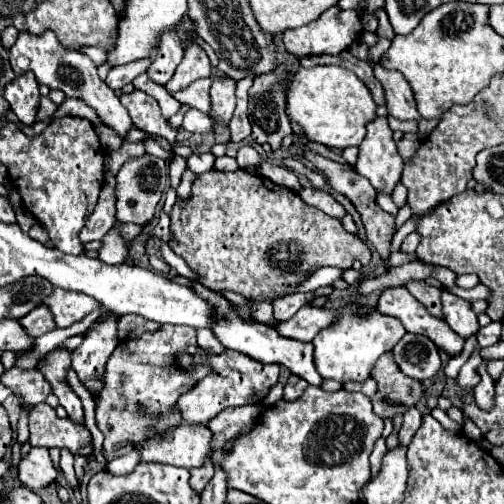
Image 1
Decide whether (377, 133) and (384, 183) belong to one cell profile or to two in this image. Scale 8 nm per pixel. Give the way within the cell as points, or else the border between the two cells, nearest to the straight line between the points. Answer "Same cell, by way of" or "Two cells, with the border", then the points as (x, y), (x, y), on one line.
Same cell, by way of (379, 184)

